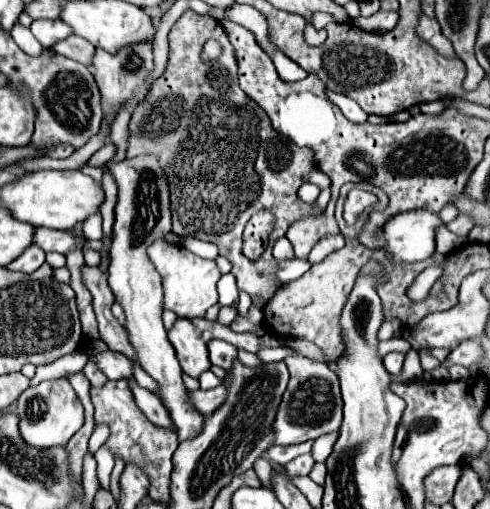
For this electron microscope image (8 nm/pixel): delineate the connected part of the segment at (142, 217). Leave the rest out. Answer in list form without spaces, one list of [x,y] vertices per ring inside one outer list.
[[[134,157],[116,163],[108,163],[110,175],[118,185],[118,203],[116,203],[116,221],[114,235],[110,245],[110,267],[108,267],[108,285],[114,293],[114,299],[124,307],[126,313],[126,331],[128,339],[138,353],[138,363],[142,369],[158,383],[160,395],[164,399],[164,407],[168,409],[178,439],[190,439],[200,433],[204,425],[204,417],[188,405],[186,387],[182,383],[182,369],[174,355],[172,343],[166,337],[166,329],[162,325],[164,311],[164,295],[160,275],[156,273],[152,261],[148,259],[148,245],[152,241],[162,239],[170,233],[170,193],[162,167],[156,157]]]

